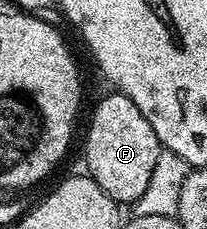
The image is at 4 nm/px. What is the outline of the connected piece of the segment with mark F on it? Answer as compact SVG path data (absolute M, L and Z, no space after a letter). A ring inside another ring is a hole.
M114 91L106 98L98 100L93 106L93 118L89 121L89 130L85 133L85 165L88 176L93 178L99 187L112 201L118 203L135 203L143 191L147 191L147 183L151 183L151 171L155 171L155 163L161 160L162 148L155 131L151 131L151 123L127 99L127 95Z

